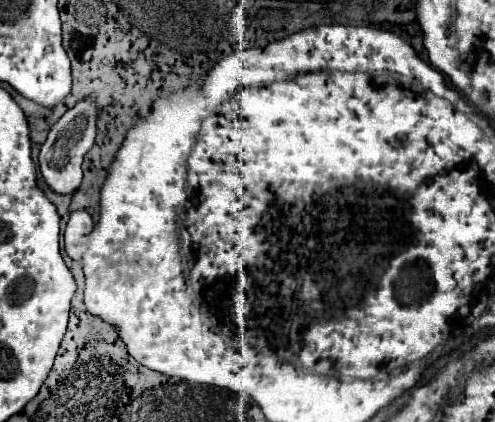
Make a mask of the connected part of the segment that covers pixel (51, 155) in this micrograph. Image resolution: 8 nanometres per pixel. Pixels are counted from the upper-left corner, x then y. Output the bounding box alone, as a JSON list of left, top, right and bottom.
[40,99,96,195]

